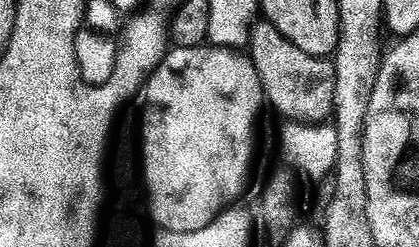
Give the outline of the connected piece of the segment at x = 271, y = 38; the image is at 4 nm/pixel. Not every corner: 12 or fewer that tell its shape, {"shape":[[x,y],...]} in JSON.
{"shape":[[265,20],[248,57],[265,101],[318,124],[334,108],[334,63]]}

